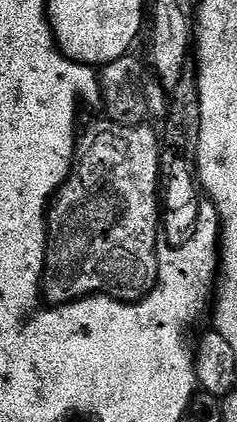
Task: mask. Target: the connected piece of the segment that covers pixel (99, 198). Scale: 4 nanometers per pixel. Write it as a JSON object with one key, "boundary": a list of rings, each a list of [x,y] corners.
{"boundary":[[[101,118],[86,133],[77,137],[74,146],[74,164],[70,167],[70,173],[68,174],[66,181],[58,189],[58,193],[54,195],[53,200],[50,202],[49,209],[46,214],[46,268],[42,271],[42,287],[40,289],[40,296],[47,305],[57,306],[59,304],[70,304],[73,300],[82,300],[85,296],[111,296],[114,300],[122,300],[125,304],[135,304],[137,300],[143,300],[147,294],[150,293],[158,285],[158,230],[160,227],[160,180],[158,184],[158,175],[163,175],[164,165],[162,163],[162,149],[160,147],[160,136],[157,131],[154,132],[149,128],[149,123],[143,122],[141,124],[124,124],[121,122],[115,122],[109,118]]]}

